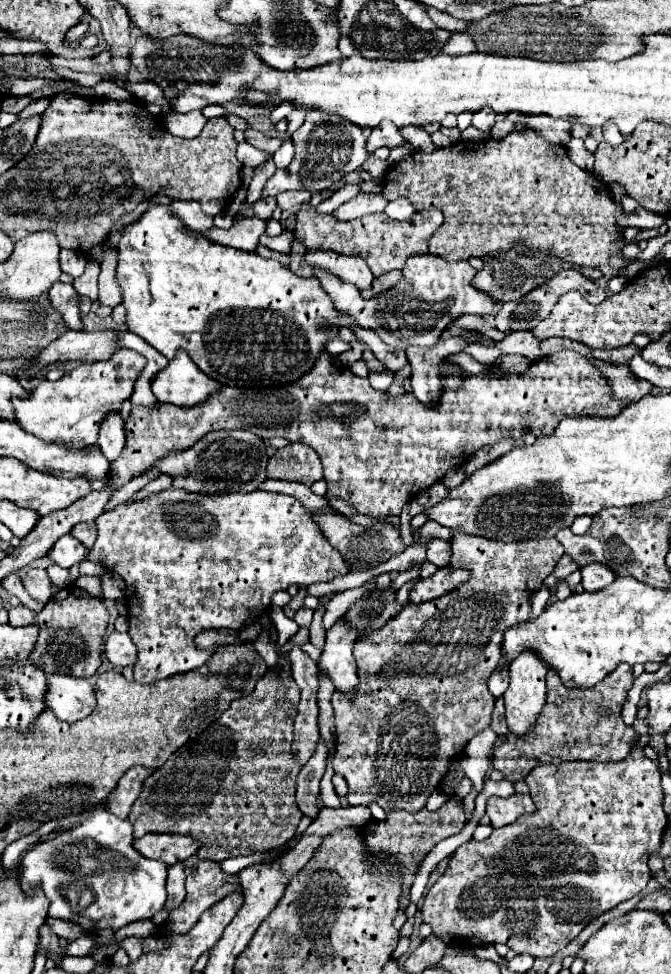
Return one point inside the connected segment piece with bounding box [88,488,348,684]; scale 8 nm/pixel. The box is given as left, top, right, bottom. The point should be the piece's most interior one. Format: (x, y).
(190, 562)

